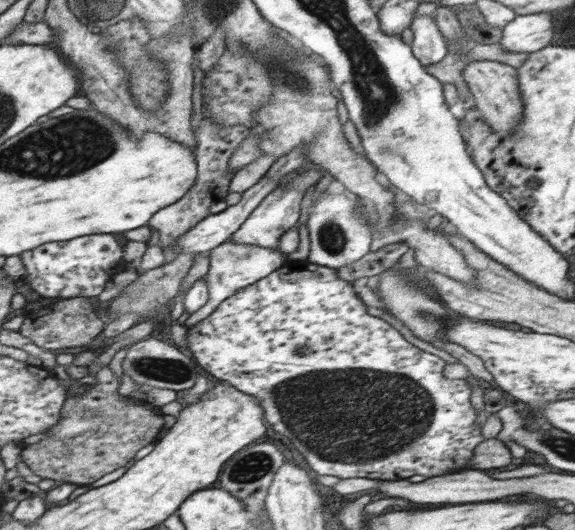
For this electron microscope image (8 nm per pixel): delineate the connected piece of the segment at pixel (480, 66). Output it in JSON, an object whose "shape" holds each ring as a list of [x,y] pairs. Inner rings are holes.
{"shape":[[[472,61],[462,67],[464,81],[472,92],[475,107],[494,131],[508,131],[520,125],[524,117],[524,100],[518,84],[518,70],[498,61]]]}

